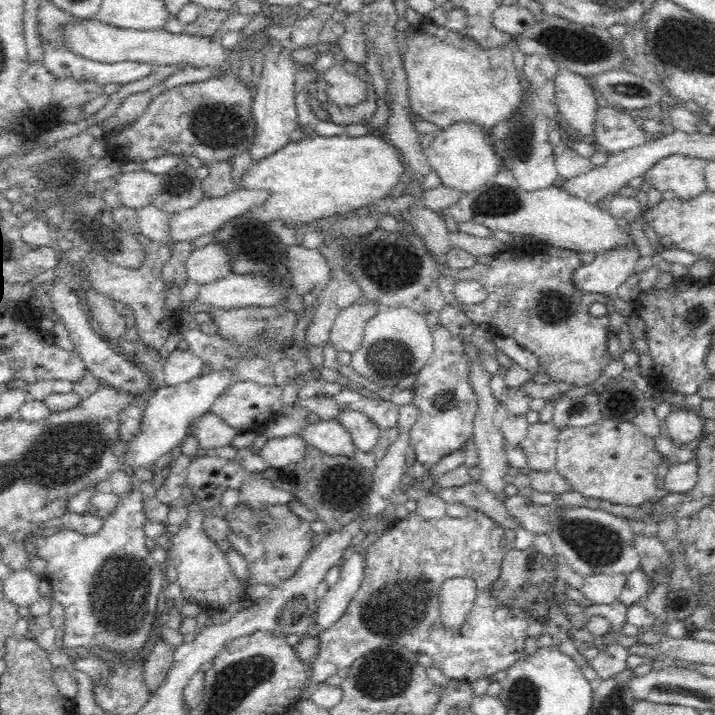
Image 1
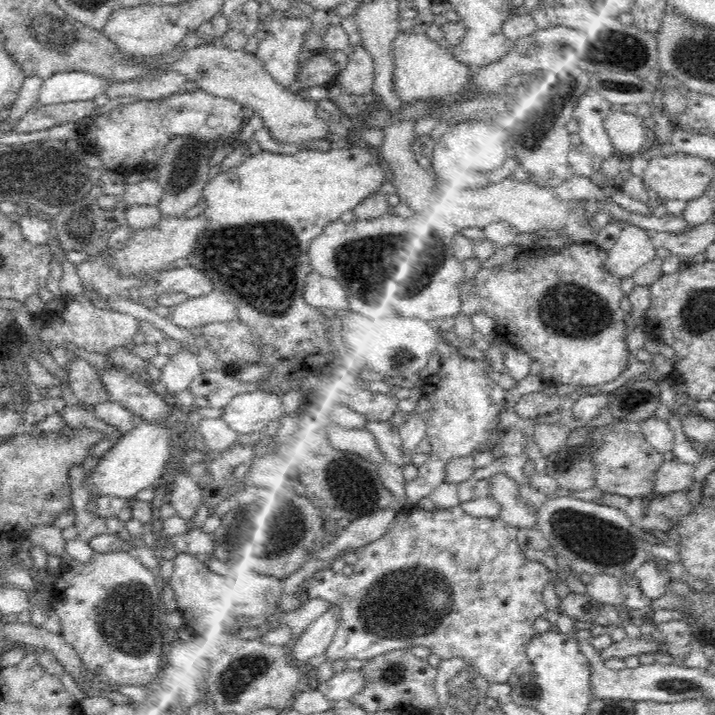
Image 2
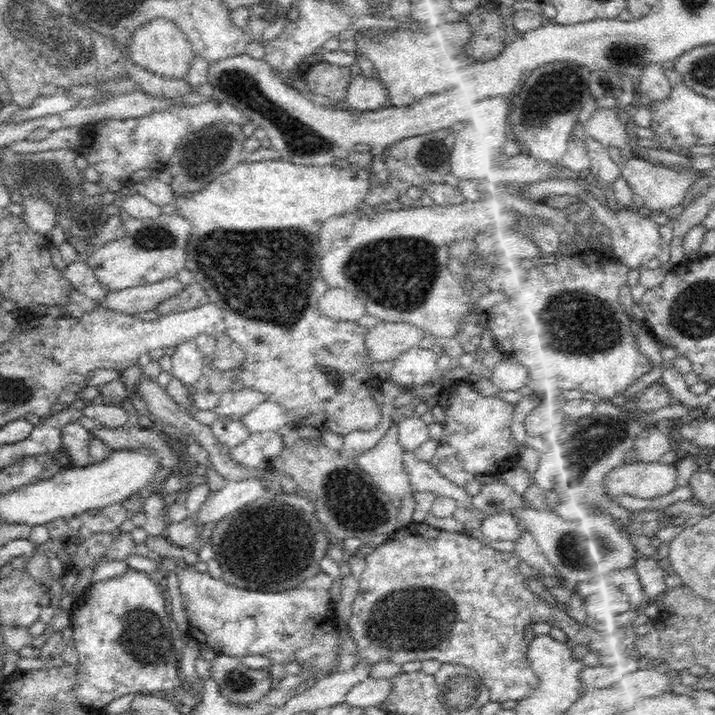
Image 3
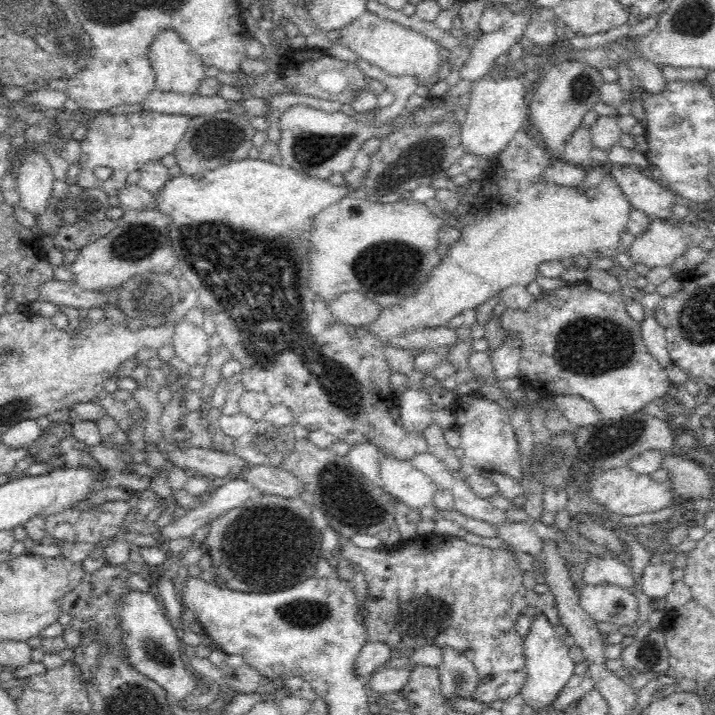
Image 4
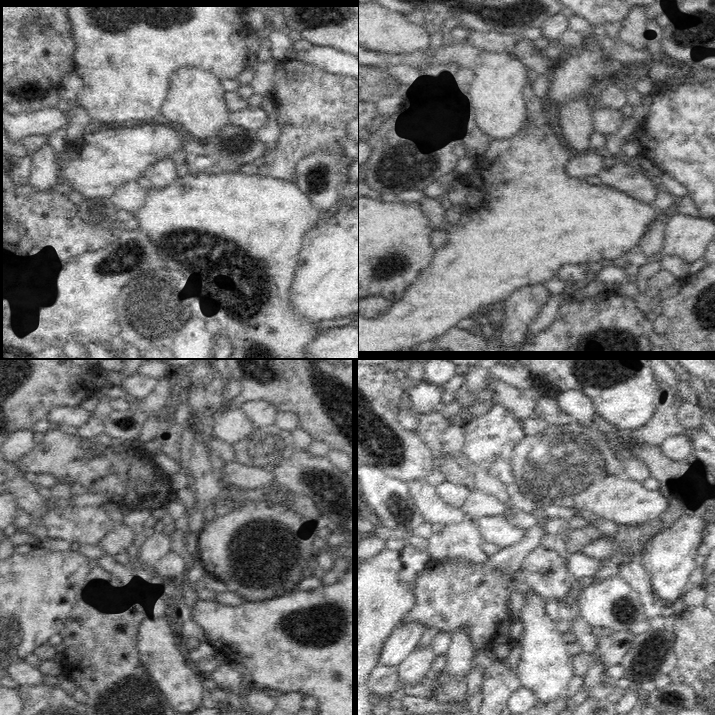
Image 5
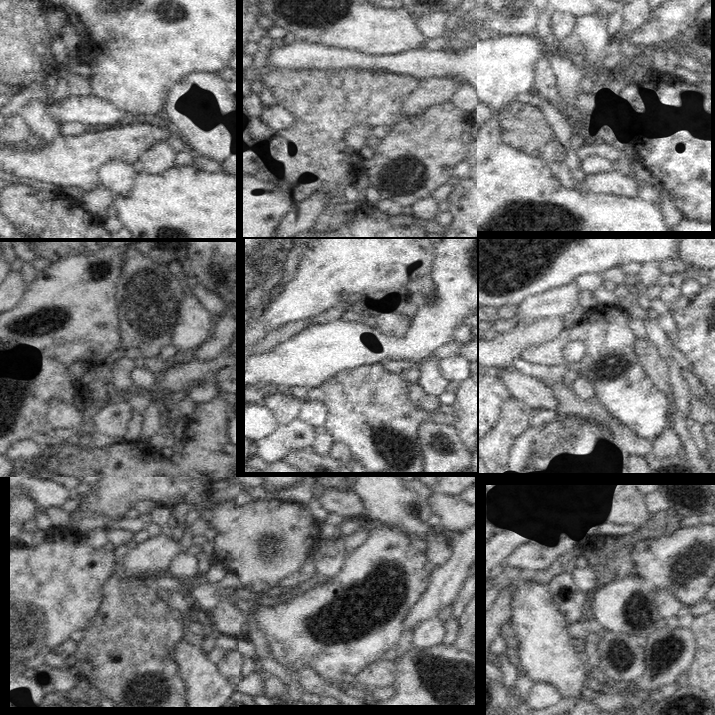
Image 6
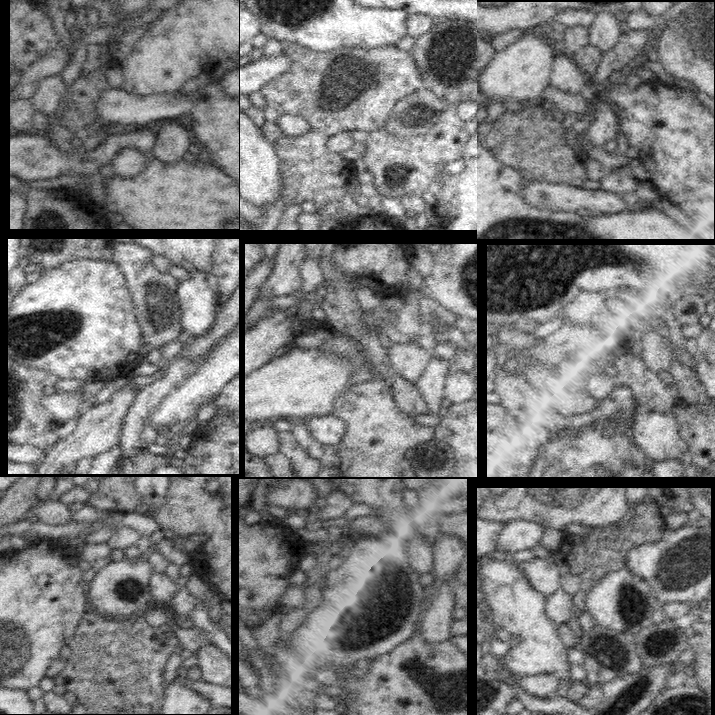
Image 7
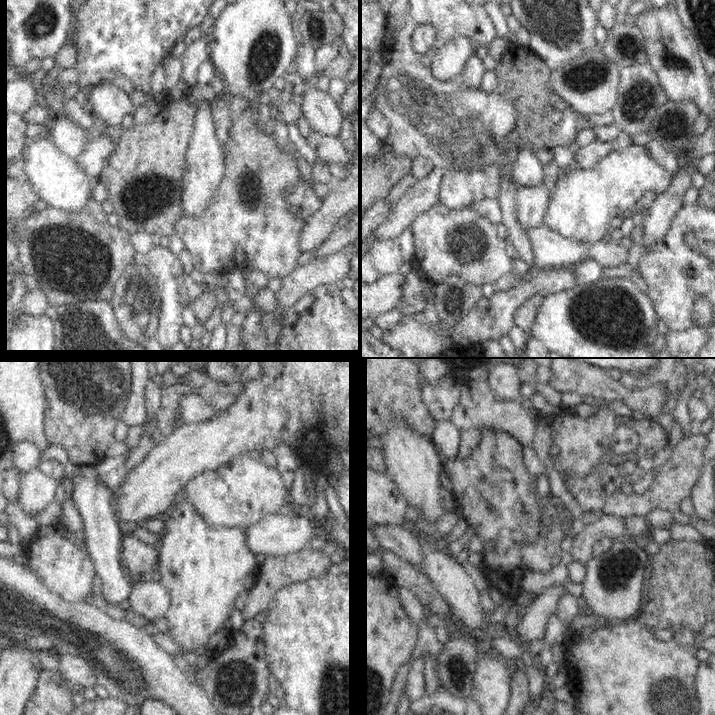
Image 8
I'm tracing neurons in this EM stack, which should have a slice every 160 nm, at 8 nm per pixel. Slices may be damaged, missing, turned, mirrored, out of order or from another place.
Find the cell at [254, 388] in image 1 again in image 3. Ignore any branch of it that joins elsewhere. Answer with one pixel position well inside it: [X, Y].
[270, 418]

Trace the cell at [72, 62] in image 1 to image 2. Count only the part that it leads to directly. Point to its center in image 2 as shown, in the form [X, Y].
[69, 87]

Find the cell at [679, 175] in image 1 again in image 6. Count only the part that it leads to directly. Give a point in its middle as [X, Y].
[608, 184]

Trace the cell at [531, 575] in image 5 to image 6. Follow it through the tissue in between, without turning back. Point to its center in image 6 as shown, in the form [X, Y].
[570, 601]

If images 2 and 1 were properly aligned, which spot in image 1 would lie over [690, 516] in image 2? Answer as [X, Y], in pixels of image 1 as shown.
[686, 522]

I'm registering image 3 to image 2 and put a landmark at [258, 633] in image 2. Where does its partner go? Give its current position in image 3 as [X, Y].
[256, 646]

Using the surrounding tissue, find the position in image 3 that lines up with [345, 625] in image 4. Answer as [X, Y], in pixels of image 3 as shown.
[347, 632]

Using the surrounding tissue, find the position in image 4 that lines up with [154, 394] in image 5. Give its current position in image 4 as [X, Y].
[160, 392]

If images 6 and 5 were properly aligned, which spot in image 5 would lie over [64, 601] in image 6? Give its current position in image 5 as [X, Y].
[49, 612]

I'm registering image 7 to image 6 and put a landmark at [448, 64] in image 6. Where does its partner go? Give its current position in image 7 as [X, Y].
[441, 60]

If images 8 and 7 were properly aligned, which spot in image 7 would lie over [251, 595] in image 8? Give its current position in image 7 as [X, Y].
[130, 256]

